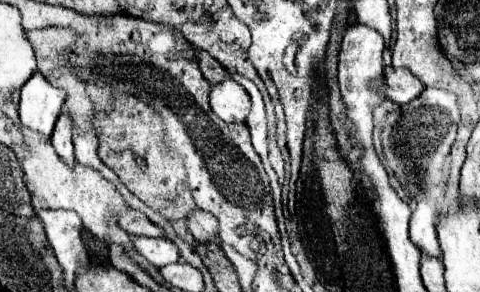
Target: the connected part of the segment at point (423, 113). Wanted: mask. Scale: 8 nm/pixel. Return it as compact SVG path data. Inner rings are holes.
M424 89L416 99L400 105L398 111L388 113L382 127L382 153L386 163L394 171L402 189L412 201L416 201L410 219L410 239L430 257L442 257L436 235L436 217L446 185L444 161L456 139L458 119L460 113L454 93L444 89Z

